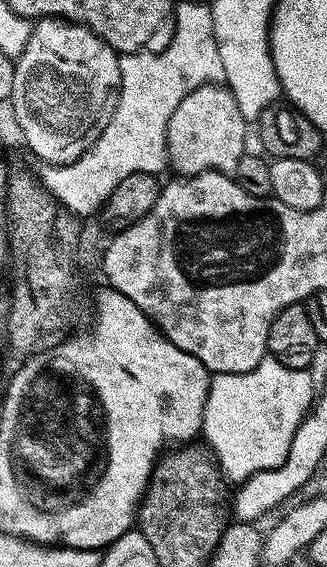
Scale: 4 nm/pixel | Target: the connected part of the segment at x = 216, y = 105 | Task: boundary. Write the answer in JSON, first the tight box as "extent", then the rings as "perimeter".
{"extent":[167,83,249,177],"perimeter":[[[222,83],[206,84],[193,94],[189,94],[173,110],[169,118],[167,127],[167,162],[173,169],[176,168],[180,177],[196,176],[202,172],[225,172],[233,174],[237,170],[237,164],[240,162],[244,153],[248,151],[247,146],[247,128],[249,121],[241,118],[241,110],[237,106],[237,98]]]}

